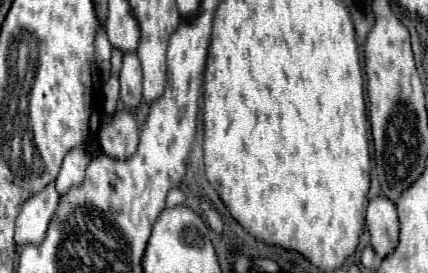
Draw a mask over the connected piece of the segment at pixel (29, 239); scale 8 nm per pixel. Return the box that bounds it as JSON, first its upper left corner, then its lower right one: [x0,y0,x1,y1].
[16,184,60,248]

